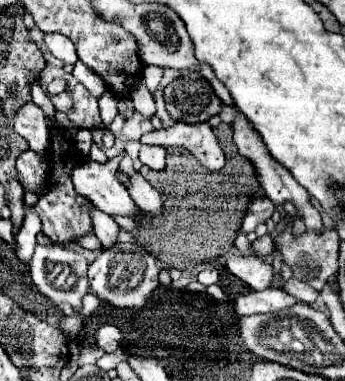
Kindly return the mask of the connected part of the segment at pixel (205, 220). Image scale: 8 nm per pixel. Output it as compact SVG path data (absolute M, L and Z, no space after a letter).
M220 123L216 127L220 145L226 153L226 165L218 173L204 173L202 169L188 163L188 153L180 147L170 147L166 153L166 167L162 171L154 171L150 167L142 167L142 177L148 179L160 193L164 193L164 213L152 215L148 223L138 223L140 231L136 241L154 253L156 259L164 267L188 269L200 263L214 261L234 245L234 237L240 231L242 217L250 205L250 193L260 189L256 181L256 167L248 157L238 155L232 145L232 125Z

